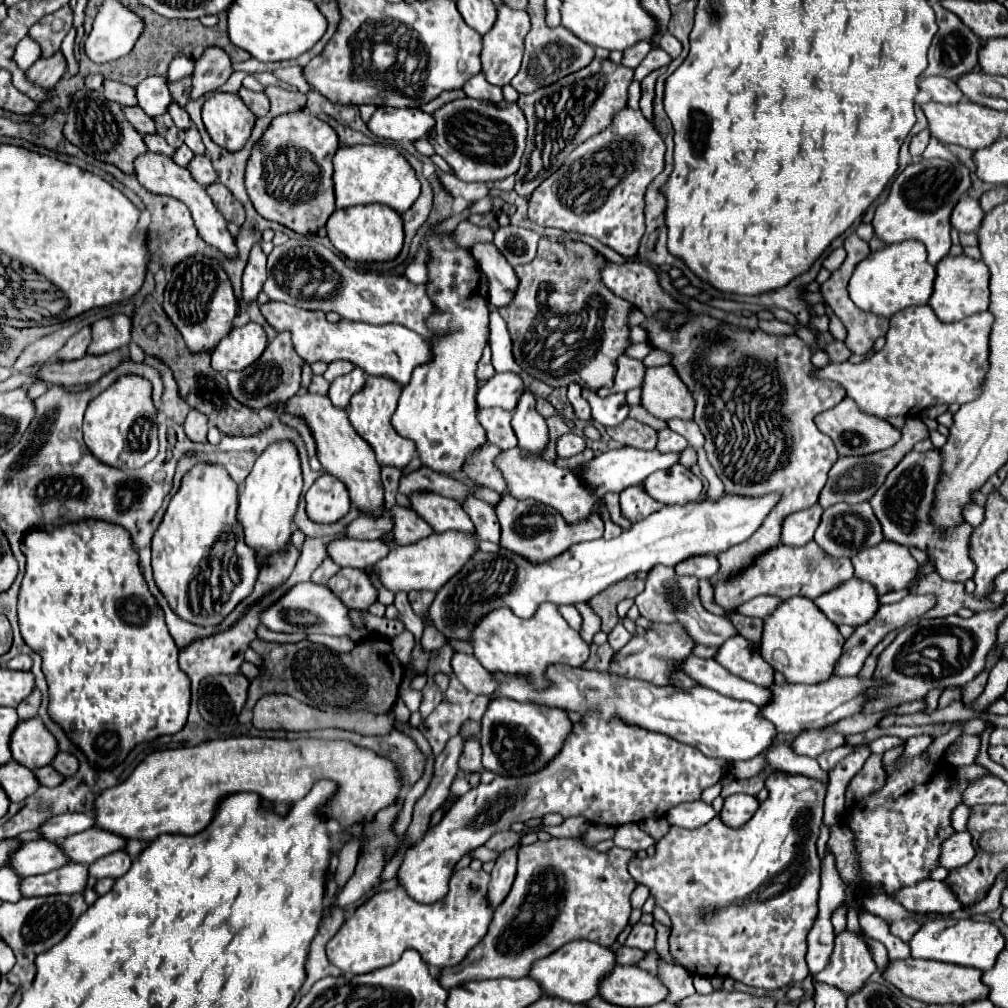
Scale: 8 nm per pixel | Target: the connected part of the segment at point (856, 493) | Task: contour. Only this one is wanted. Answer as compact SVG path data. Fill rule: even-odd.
M910 416L906 418L904 426L902 426L902 438L898 440L898 444L886 448L886 450L880 450L876 454L866 454L866 456L844 456L844 458L838 458L838 462L832 466L832 470L828 472L828 482L824 486L824 490L820 492L820 500L818 504L822 508L830 508L838 502L848 502L848 504L858 504L858 502L866 502L870 500L876 490L884 484L888 472L892 468L896 468L896 462L900 462L912 448L916 442L928 438L928 428L926 424L920 420L920 416Z

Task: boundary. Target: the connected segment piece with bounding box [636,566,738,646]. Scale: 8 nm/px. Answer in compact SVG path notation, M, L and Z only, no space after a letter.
M664 566L648 574L644 592L636 596L636 606L640 608L640 614L650 622L684 622L684 626L688 626L688 634L692 634L692 638L696 638L696 642L704 646L722 646L728 638L738 634L730 620L714 616L702 606L698 596L698 578L676 576L674 570L668 570Z

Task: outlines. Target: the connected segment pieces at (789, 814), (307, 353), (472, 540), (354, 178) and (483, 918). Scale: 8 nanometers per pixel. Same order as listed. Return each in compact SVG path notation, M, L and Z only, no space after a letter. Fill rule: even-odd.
M776 772L770 774L764 782L766 790L770 796L760 802L756 814L738 830L732 830L724 824L720 824L720 818L712 818L712 822L704 824L698 830L686 830L672 826L670 832L658 840L656 844L656 854L648 856L646 860L634 858L630 862L630 874L638 884L644 884L650 888L650 896L654 896L656 906L668 912L672 920L672 934L670 934L670 954L688 970L688 972L698 972L702 976L720 976L720 978L734 978L738 982L744 982L754 988L764 988L764 990L778 990L790 982L802 982L808 976L808 968L804 966L804 938L808 936L808 930L812 928L812 922L816 920L816 910L818 910L818 890L820 890L820 858L816 854L816 840L820 834L820 824L822 824L822 808L824 808L824 794L826 794L826 784L816 778L800 776L800 774L786 774L786 772Z
M282 302L262 304L260 312L264 314L264 320L274 330L292 332L294 348L308 364L318 360L324 360L324 362L348 360L360 366L362 370L366 370L370 376L386 376L386 378L392 378L396 384L406 386L416 366L432 362L432 350L428 342L424 342L420 336L412 334L404 326L396 326L396 324L374 326L374 324L344 322L344 320L340 320L338 324L330 324L326 322L324 312L308 312Z
M444 532L432 534L424 538L424 542L416 542L416 546L394 546L386 558L374 564L372 572L376 572L380 584L388 590L410 592L410 590L440 590L452 574L456 574L464 562L476 552L476 534L460 534L460 532Z
M372 144L372 146L340 146L334 156L334 196L336 208L348 208L356 204L386 204L396 212L406 212L420 194L420 182L414 168L406 158L392 146Z
M458 870L450 878L446 898L432 904L414 902L400 888L380 892L346 918L326 946L328 960L344 974L366 974L394 964L404 950L414 948L428 966L456 966L486 936L492 922L494 910L488 904L488 882L490 874L484 870Z

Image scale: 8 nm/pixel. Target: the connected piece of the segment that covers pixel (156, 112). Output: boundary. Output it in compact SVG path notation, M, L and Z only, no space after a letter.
M164 76L146 78L144 82L140 82L140 86L136 86L136 92L138 92L140 108L150 118L166 114L168 106L172 104L172 94L168 90L168 80Z

